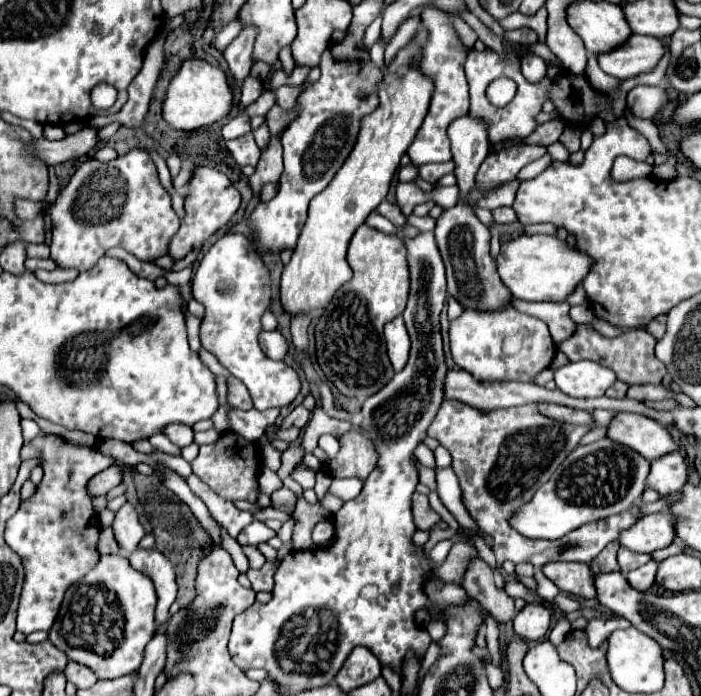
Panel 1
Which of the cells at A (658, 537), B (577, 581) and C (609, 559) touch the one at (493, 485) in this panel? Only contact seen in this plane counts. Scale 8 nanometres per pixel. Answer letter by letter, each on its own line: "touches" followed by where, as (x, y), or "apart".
A: touches (626, 529)
B: touches (565, 559)
C: touches (602, 550)

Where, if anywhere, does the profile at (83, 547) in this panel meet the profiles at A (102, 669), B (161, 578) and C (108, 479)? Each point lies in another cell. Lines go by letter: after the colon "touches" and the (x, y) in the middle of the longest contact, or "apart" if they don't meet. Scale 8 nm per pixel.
A: touches (68, 587)
B: apart
C: touches (94, 476)

